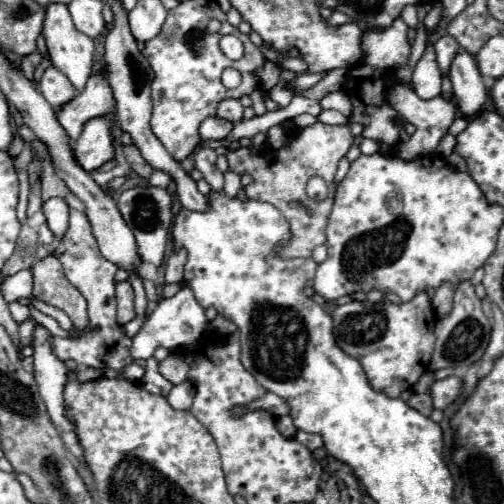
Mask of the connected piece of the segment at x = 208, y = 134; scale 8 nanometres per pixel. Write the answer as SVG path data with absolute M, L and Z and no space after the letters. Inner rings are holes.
M211 116L207 120L201 122L201 128L199 128L199 134L203 138L211 138L211 140L221 140L225 138L229 132L233 130L233 124L229 120L223 120L219 116Z

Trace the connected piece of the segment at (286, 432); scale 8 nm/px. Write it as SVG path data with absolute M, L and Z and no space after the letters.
M279 416L277 418L277 430L285 436L285 438L293 438L297 434L297 428L291 420L291 416Z

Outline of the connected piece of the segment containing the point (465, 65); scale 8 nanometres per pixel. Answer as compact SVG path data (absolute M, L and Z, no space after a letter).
M457 50L449 76L453 82L453 94L461 114L467 118L475 116L487 98L487 88L477 70L475 58L469 56L469 52Z

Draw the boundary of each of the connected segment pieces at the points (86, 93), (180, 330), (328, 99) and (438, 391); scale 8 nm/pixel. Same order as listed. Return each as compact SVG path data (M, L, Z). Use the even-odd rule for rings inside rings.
M105 68L97 74L91 74L85 90L57 112L57 120L67 130L71 142L77 140L87 120L115 112L113 90L109 88L107 76L109 74L105 72Z
M183 286L173 298L161 300L159 306L155 308L155 312L145 320L141 332L137 336L133 336L133 346L131 346L131 358L151 358L157 346L167 348L169 352L177 350L177 348L185 348L187 344L199 342L207 338L207 326L209 320L205 316L205 308L201 308L201 304L197 304L193 292L189 292L189 286Z
M327 94L327 96L323 96L319 100L319 104L325 110L333 108L333 110L339 110L341 114L345 114L345 116L351 114L351 102L349 102L349 98L345 94Z
M449 376L445 380L435 380L431 386L431 398L433 398L433 408L445 410L459 394L461 380L455 376Z

